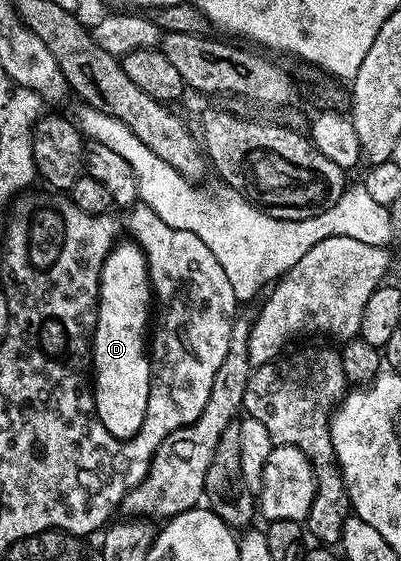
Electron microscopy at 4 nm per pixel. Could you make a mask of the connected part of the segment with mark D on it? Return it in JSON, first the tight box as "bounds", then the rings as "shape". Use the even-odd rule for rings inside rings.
{"bounds":[91,241,154,439],"shape":[[[134,241],[127,242],[113,246],[100,270],[100,302],[96,308],[96,325],[92,332],[91,370],[94,372],[96,415],[115,439],[133,439],[142,429],[142,421],[148,416],[150,381],[154,370],[150,355],[144,352],[146,332],[150,327],[148,306],[154,303],[152,285],[148,282],[148,262],[144,251]]]}

